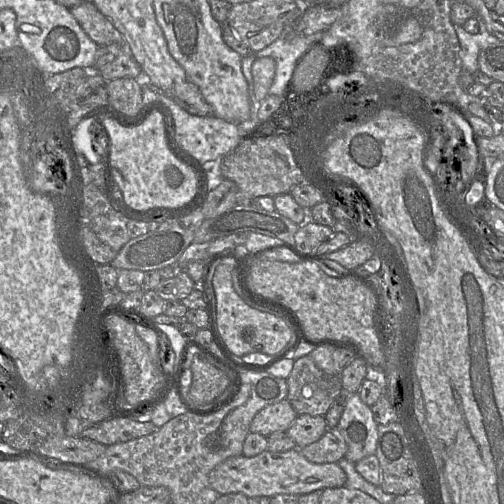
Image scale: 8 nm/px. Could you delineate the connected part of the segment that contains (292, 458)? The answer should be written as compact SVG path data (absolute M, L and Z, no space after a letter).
M299 448L285 452L265 450L253 457L233 456L217 465L209 474L209 483L219 495L243 493L249 498L271 498L278 494L300 496L325 488L343 487L346 480L346 473L338 463L310 462Z

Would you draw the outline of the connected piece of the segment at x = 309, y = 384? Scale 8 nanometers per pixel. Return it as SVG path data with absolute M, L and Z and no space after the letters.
M309 355L295 360L287 385L286 399L298 415L326 415L335 399L344 393L340 376L320 369Z

